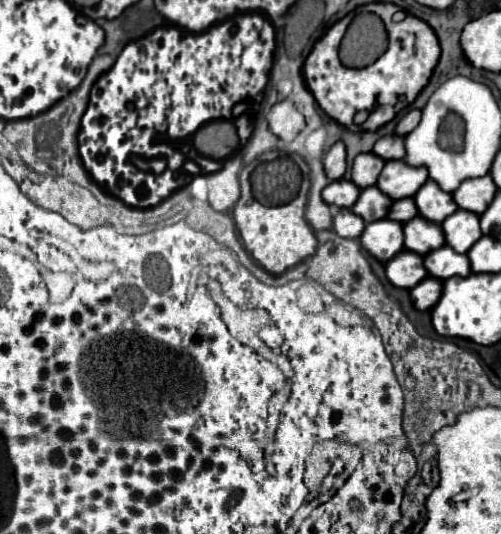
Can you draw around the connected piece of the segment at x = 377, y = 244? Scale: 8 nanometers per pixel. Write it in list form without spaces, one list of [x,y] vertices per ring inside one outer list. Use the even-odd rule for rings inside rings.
[[[380,219],[376,223],[368,223],[360,235],[362,247],[378,261],[388,263],[404,249],[404,233],[400,223],[392,223],[390,219]]]

